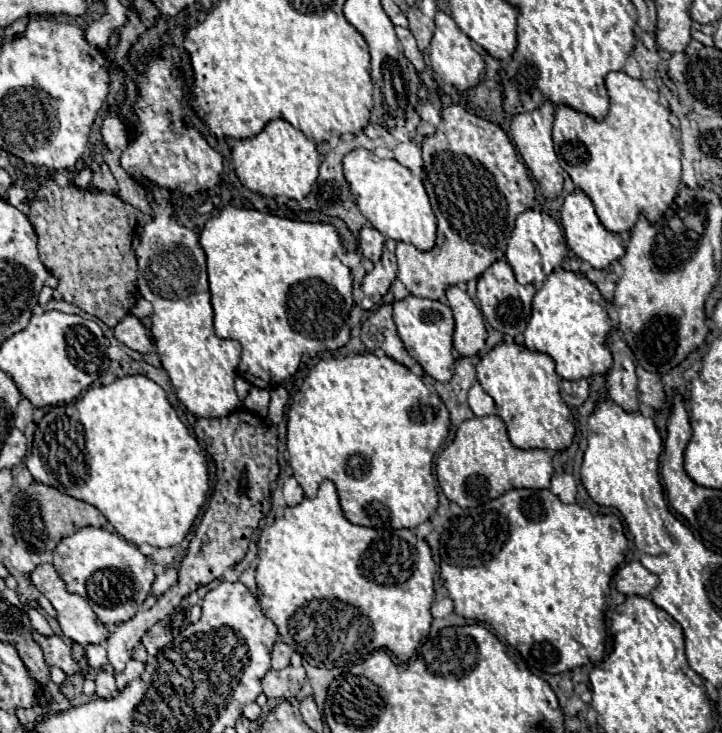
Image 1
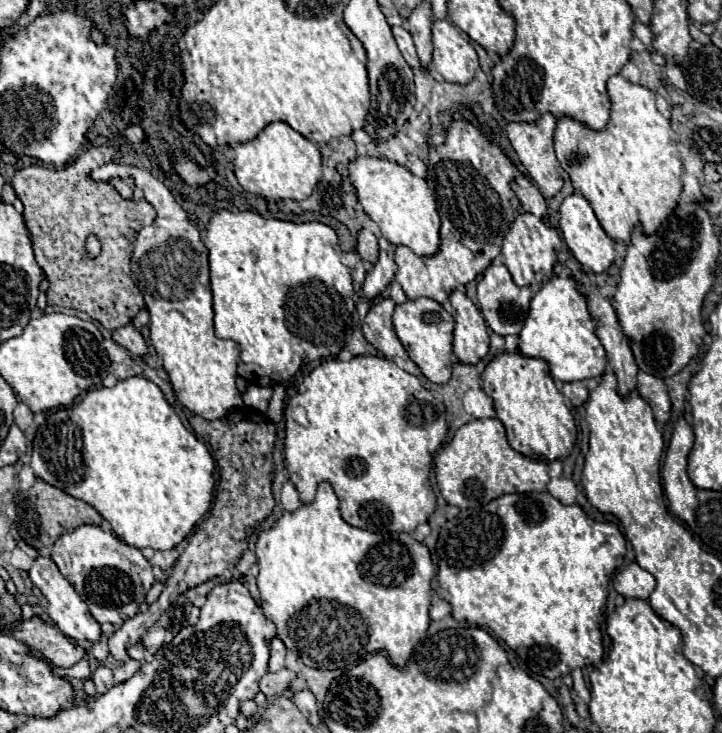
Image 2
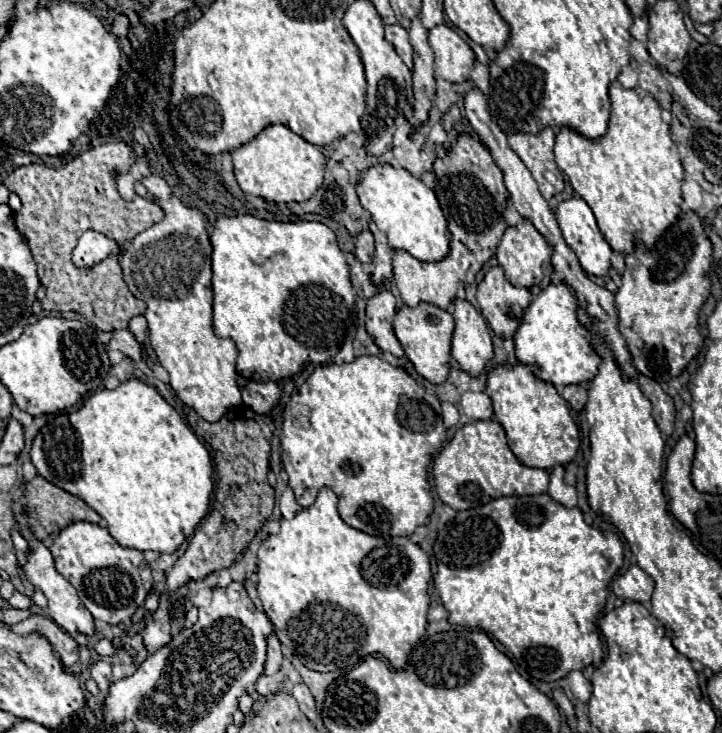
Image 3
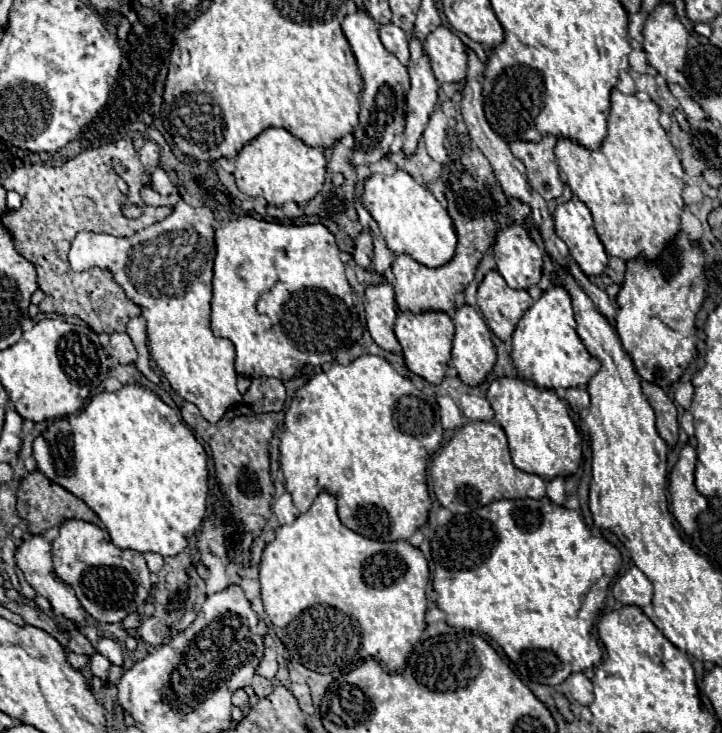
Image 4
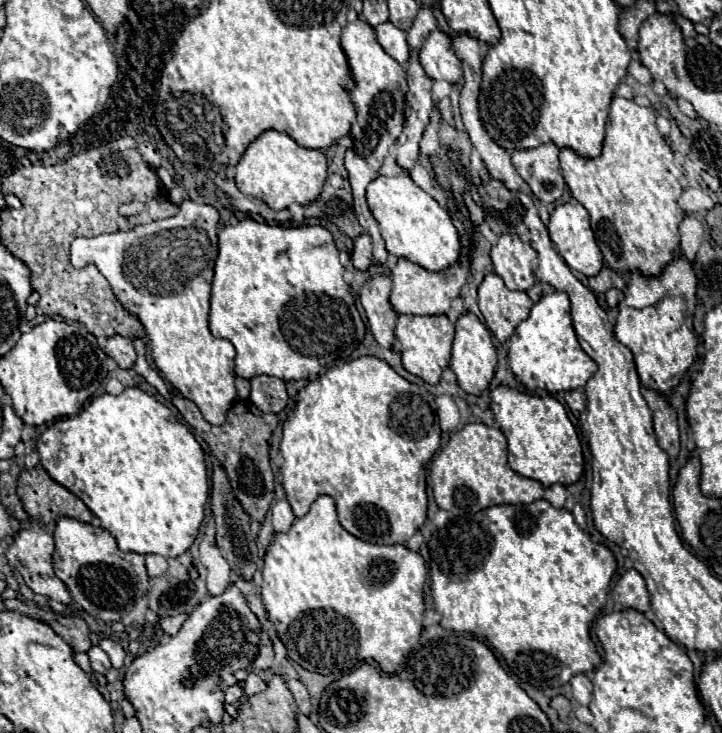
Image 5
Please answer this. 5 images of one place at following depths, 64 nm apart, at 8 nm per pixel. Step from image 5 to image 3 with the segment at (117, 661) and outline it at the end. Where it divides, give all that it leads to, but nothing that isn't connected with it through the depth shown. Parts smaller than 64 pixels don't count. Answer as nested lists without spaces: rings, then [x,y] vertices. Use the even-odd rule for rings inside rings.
[[[106,638],[98,640],[98,642],[96,642],[96,646],[94,646],[94,650],[96,650],[96,652],[98,652],[98,656],[102,656],[102,658],[112,658],[112,656],[116,656],[116,654],[118,654],[118,650],[114,648],[114,644],[112,644],[110,640],[106,640]]]

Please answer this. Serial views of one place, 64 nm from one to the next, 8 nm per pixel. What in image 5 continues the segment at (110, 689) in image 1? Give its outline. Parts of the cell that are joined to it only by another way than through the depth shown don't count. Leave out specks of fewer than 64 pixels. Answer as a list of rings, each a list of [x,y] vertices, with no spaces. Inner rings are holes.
[[[92,646],[88,650],[88,656],[90,656],[90,664],[92,664],[94,672],[100,672],[100,674],[106,674],[108,672],[110,658],[108,658],[108,654],[100,646]]]

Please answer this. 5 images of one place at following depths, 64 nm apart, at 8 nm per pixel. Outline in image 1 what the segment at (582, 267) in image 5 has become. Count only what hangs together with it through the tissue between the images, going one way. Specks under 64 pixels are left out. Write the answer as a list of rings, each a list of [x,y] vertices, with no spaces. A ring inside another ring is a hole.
[[[576,190],[572,194],[568,194],[564,198],[564,204],[560,208],[560,224],[564,228],[564,236],[566,236],[566,244],[568,248],[574,252],[576,258],[588,262],[592,268],[596,270],[606,270],[614,260],[622,258],[624,256],[624,248],[622,248],[622,238],[618,234],[612,234],[608,232],[596,212],[594,212],[594,206],[590,202],[590,198],[582,192],[582,190]]]

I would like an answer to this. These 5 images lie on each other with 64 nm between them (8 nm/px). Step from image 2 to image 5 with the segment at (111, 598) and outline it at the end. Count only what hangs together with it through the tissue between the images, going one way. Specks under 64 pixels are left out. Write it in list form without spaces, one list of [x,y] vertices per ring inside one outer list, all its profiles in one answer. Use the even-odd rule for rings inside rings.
[[[72,518],[56,520],[52,566],[54,574],[66,584],[74,604],[106,624],[118,622],[130,612],[148,588],[144,556],[136,552],[124,554],[108,530]]]

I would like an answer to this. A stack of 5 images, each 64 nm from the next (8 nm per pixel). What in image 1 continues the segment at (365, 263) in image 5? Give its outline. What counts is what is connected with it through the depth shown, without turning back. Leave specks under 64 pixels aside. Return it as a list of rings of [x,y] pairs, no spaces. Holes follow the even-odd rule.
[[[362,228],[360,230],[360,250],[362,250],[364,258],[376,262],[382,254],[384,242],[386,242],[386,238],[376,228]]]

